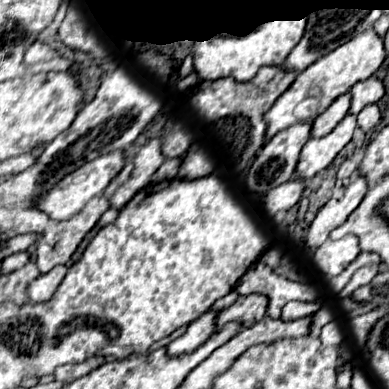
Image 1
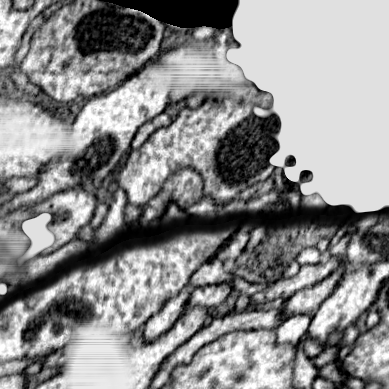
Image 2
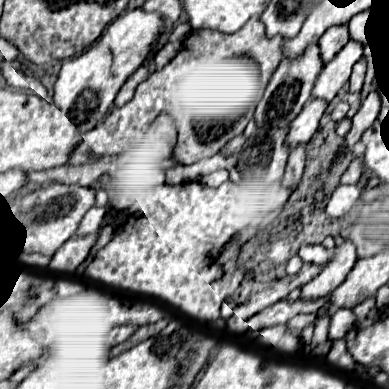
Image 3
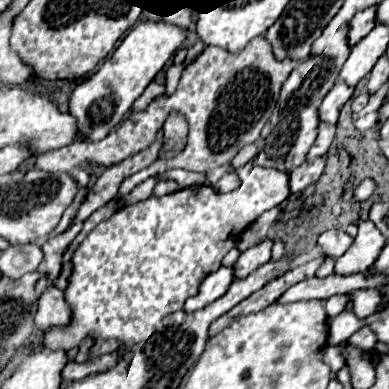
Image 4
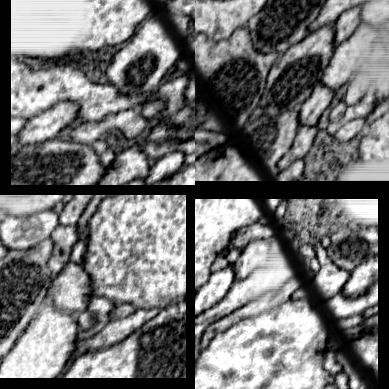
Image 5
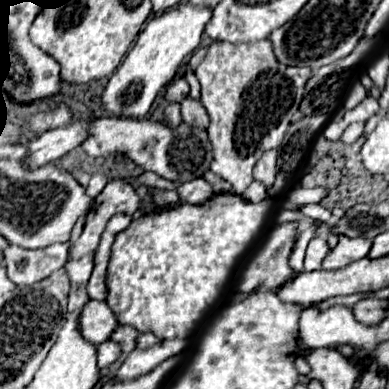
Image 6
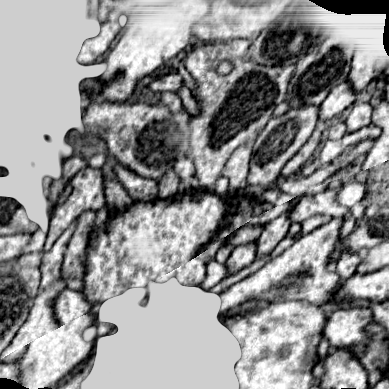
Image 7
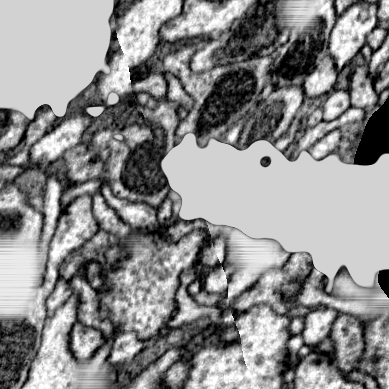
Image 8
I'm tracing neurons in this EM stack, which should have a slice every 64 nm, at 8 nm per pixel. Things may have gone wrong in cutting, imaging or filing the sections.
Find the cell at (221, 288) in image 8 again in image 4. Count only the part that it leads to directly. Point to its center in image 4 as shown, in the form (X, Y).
(216, 285)

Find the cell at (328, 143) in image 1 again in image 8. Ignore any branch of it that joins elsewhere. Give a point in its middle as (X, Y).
(350, 35)

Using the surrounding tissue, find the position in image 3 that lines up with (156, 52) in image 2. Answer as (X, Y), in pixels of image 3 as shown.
(129, 3)

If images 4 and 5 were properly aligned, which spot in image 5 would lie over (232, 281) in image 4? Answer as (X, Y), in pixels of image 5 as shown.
(228, 288)

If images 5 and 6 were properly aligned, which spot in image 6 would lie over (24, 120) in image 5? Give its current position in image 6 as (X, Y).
(15, 147)

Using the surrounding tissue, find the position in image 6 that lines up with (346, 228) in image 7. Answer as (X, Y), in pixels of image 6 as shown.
(314, 224)

